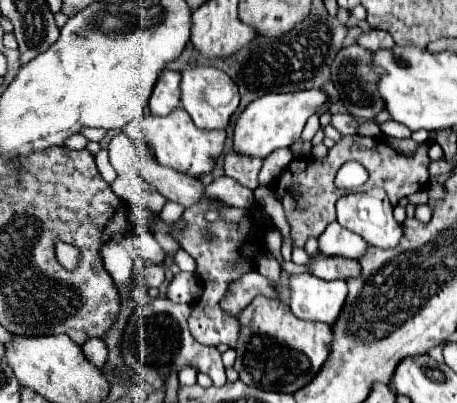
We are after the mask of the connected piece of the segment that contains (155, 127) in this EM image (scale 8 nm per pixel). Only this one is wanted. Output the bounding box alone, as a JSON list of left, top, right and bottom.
[119,96,227,179]

